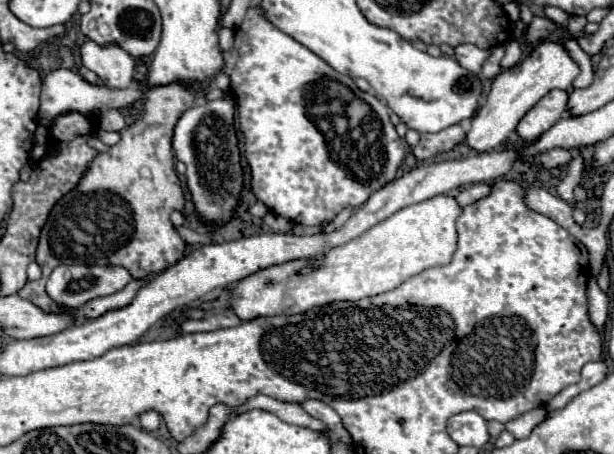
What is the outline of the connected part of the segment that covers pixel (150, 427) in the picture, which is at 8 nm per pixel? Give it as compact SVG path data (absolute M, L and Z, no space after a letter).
M145 411L139 415L139 423L145 431L157 431L159 421L161 421L161 415L157 411Z

